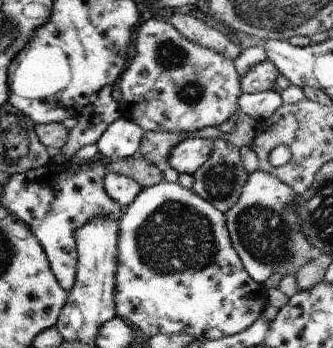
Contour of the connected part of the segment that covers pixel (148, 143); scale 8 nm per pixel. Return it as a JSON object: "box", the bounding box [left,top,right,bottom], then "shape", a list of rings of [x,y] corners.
{"box":[139,131,189,172],"shape":[[[146,131],[142,137],[139,150],[146,161],[153,163],[163,172],[169,168],[168,157],[170,157],[170,151],[173,151],[174,145],[178,145],[182,139],[186,139],[189,135]]]}

